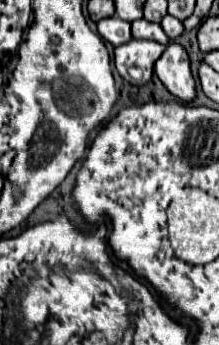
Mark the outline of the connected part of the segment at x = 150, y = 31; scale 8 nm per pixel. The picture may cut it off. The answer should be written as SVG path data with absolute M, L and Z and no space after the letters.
M140 19L140 21L132 23L132 37L134 39L154 39L154 41L158 41L162 45L170 43L164 29L158 23L150 23L146 19Z

